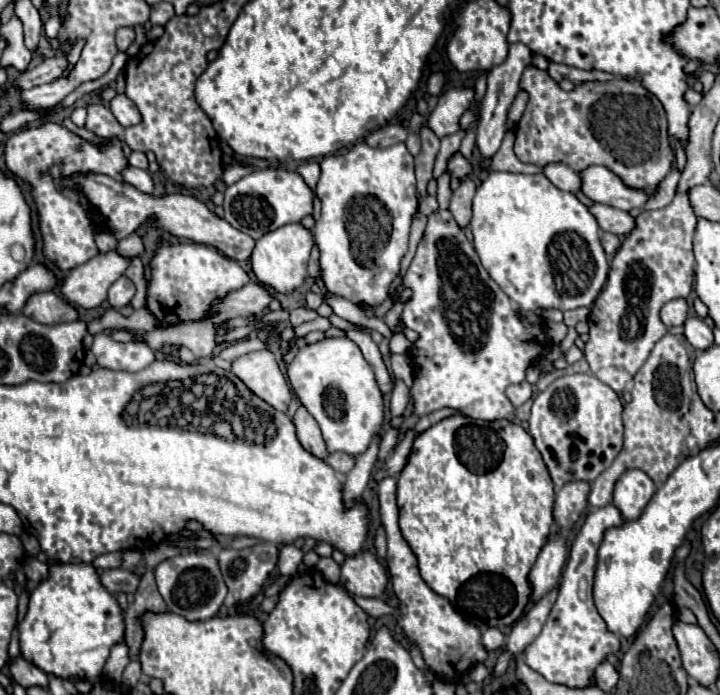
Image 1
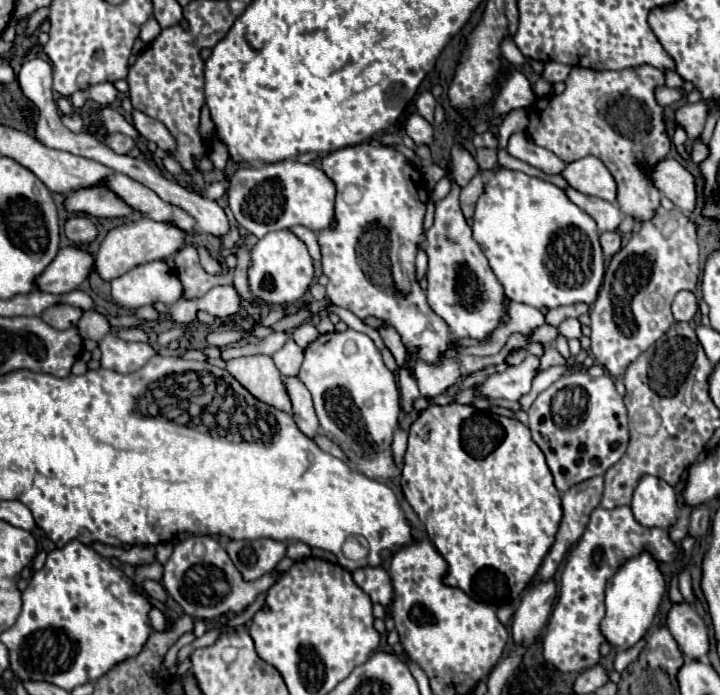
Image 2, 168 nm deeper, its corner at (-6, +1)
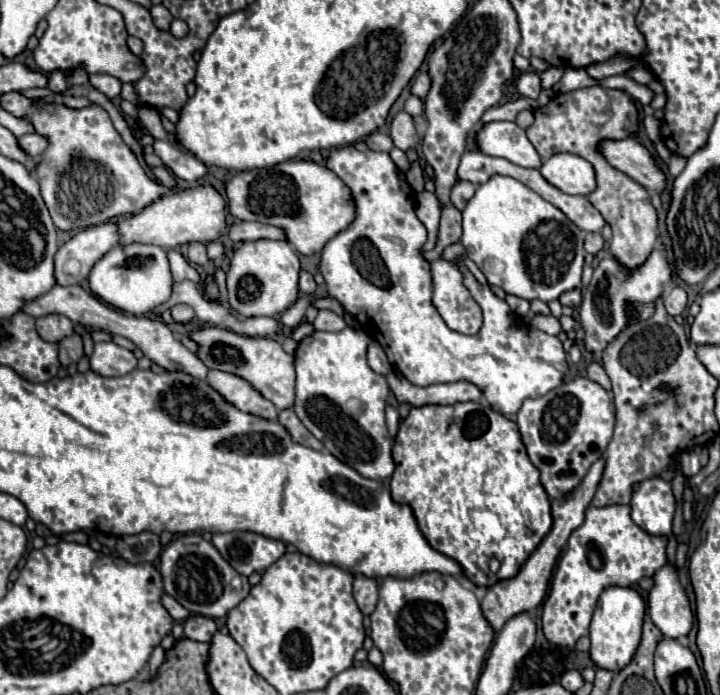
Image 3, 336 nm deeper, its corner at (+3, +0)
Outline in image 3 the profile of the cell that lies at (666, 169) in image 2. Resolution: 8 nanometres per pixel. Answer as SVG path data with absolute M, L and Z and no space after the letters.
M634 139L604 141L600 145L600 151L604 153L604 157L612 167L632 177L644 189L654 193L662 193L666 189L664 171L658 167L656 159L650 155L650 151L642 143Z

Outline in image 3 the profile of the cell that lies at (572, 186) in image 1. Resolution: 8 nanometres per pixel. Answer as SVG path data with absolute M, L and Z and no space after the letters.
M494 121L480 127L476 133L476 145L482 153L492 157L508 159L514 165L526 169L540 169L542 159L538 151L528 141L526 131L510 121Z

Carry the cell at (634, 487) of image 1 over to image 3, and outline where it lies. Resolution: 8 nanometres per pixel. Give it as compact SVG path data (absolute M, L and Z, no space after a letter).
M646 479L634 491L632 501L632 521L648 531L650 535L670 535L672 517L676 511L676 501L670 483L664 479Z

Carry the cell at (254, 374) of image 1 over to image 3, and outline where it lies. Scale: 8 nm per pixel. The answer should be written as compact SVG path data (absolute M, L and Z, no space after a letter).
M212 369L208 373L208 383L240 411L246 411L270 421L278 417L278 409L274 407L274 403L266 401L266 397L262 397L248 381L242 381L242 377L234 377L234 373L222 373L218 369Z

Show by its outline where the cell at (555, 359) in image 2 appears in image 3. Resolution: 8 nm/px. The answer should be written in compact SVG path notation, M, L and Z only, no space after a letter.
M348 145L348 147L340 147L340 149L332 149L330 151L330 155L328 155L328 159L326 159L326 167L330 169L330 171L334 171L340 179L342 179L342 183L350 189L350 193L352 193L352 203L354 203L354 211L356 211L356 217L354 217L354 221L344 229L344 231L340 231L334 239L330 239L326 245L324 245L324 249L322 249L322 257L320 257L320 273L322 273L322 277L324 277L324 281L326 281L326 287L328 287L328 297L332 297L332 299L336 299L342 307L344 307L344 311L346 313L350 313L350 315L354 315L360 323L362 323L362 327L364 327L364 331L372 337L372 339L376 339L382 347L384 347L384 351L386 351L386 355L388 355L388 361L390 361L390 365L398 371L398 373L402 373L412 385L418 385L418 387L426 387L426 385L436 385L436 383L452 383L452 381L470 381L470 383L474 383L474 385L478 385L480 389L482 389L482 397L496 409L496 411L500 411L504 417L514 417L516 415L516 411L522 407L522 403L524 403L524 399L528 399L528 397L540 397L540 395L546 395L548 391L552 391L552 389L556 389L560 383L562 383L562 377L564 377L564 373L568 371L568 363L566 363L566 353L564 353L564 347L562 347L562 343L558 341L558 337L552 337L552 335L546 335L544 331L538 331L538 329L534 329L534 327L528 327L528 325L522 325L522 323L518 323L516 325L516 321L514 321L514 315L512 315L512 311L510 311L510 307L508 307L508 303L506 301L502 301L502 299L498 299L490 289L488 289L488 285L480 285L472 275L470 275L470 271L462 265L462 261L460 261L460 255L464 253L464 249L462 249L462 245L460 243L454 243L454 245L448 245L446 249L444 249L444 257L446 259L454 259L454 261L458 261L460 263L460 267L462 267L462 271L464 271L464 285L468 287L468 291L472 293L472 297L474 297L474 301L480 305L480 309L482 309L482 313L484 313L484 325L482 325L482 329L478 331L478 335L462 335L462 333L456 333L456 331L452 331L452 329L448 329L446 327L446 323L442 321L442 317L438 315L438 311L434 309L434 305L432 305L432 279L430 279L430 265L424 261L424 257L422 257L422 245L426 243L426 227L420 223L420 219L416 217L416 213L414 213L414 191L412 191L412 187L410 187L410 183L406 181L406 177L398 171L398 167L394 165L394 161L390 159L390 155L388 153L378 153L378 151L372 151L372 149L366 149L366 151L358 151L354 145Z

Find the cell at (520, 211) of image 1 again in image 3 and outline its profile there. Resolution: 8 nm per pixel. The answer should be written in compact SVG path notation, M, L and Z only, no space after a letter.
M494 175L490 181L478 185L474 197L468 201L462 211L462 245L466 255L478 265L490 285L502 287L508 295L534 301L540 299L544 303L556 301L562 293L580 287L582 267L584 267L584 231L578 229L558 207L542 199L530 187L520 181L504 175Z

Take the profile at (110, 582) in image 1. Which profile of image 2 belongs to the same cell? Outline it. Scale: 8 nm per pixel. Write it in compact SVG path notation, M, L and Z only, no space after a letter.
M145 580L143 582L143 590L157 602L167 602L167 592L161 586L161 582L153 582L153 580Z

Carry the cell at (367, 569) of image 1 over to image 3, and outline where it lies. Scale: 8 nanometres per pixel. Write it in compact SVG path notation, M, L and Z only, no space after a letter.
M356 575L354 577L354 599L364 615L370 615L378 603L378 585L374 579Z

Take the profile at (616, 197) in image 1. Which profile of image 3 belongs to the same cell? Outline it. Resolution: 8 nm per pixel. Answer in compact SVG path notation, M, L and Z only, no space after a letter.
M556 153L542 163L540 173L548 183L568 195L590 195L596 189L590 161L574 157L572 153Z

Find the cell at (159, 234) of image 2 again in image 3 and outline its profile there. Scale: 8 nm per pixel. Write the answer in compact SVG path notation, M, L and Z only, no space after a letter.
M210 185L184 189L180 193L170 193L150 203L138 215L130 215L118 221L118 235L120 235L118 245L126 247L132 243L146 243L146 245L158 245L162 249L176 249L178 245L192 241L210 243L226 231L224 213L226 213L224 197Z

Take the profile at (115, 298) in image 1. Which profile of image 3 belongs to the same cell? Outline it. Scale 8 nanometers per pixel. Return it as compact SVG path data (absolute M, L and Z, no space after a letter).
M132 243L128 247L114 247L94 265L88 281L96 297L130 315L148 315L154 307L168 301L172 293L168 257L166 251L156 245Z

